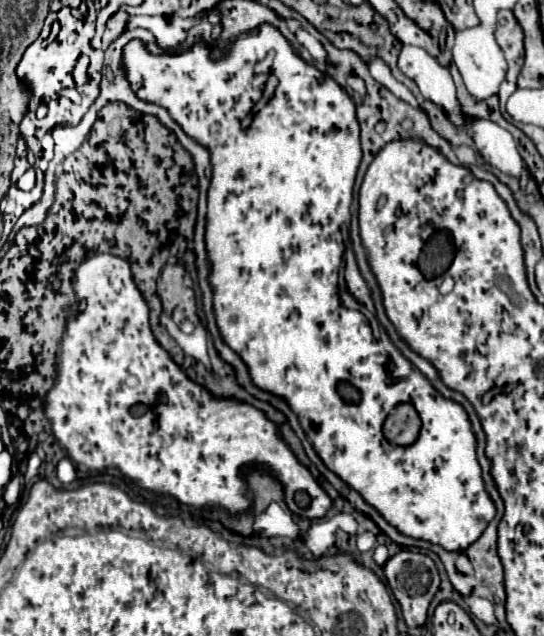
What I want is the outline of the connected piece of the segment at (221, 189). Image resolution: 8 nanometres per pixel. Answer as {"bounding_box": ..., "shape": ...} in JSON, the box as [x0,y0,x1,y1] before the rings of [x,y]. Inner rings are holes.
{"bounding_box":[121,23,495,551],"shape":[[[269,23],[259,25],[257,33],[255,31],[241,33],[233,43],[227,45],[227,53],[221,59],[213,59],[211,51],[213,49],[209,43],[197,41],[183,53],[153,55],[147,51],[147,45],[143,41],[133,39],[123,47],[121,61],[123,61],[123,71],[127,75],[127,81],[133,89],[133,93],[141,101],[165,107],[169,111],[169,115],[179,123],[179,127],[191,139],[201,143],[211,155],[213,177],[211,177],[211,185],[209,185],[205,247],[207,247],[207,259],[211,265],[209,283],[213,289],[213,313],[215,313],[215,321],[217,321],[217,327],[219,327],[223,341],[245,361],[249,375],[257,387],[261,387],[263,391],[273,393],[289,403],[289,407],[297,415],[307,439],[313,443],[313,449],[323,459],[323,463],[337,477],[341,477],[345,483],[349,483],[357,493],[361,493],[361,497],[369,505],[377,507],[377,511],[381,511],[381,515],[385,515],[385,519],[389,523],[393,523],[393,527],[397,527],[397,531],[401,531],[403,535],[415,537],[415,539],[425,539],[429,543],[441,545],[447,551],[465,551],[465,547],[469,547],[471,543],[475,543],[481,537],[487,523],[495,517],[495,503],[491,501],[489,493],[485,491],[485,483],[481,477],[481,465],[477,461],[477,451],[475,451],[477,437],[471,429],[471,421],[467,417],[467,411],[459,403],[439,395],[435,391],[435,387],[429,383],[429,379],[425,379],[425,375],[421,375],[421,371],[417,371],[417,367],[413,367],[409,361],[405,361],[399,355],[399,351],[393,347],[391,339],[385,333],[381,333],[381,331],[375,333],[369,319],[359,309],[343,307],[343,303],[339,299],[339,263],[343,261],[343,233],[341,233],[341,229],[349,227],[349,221],[351,221],[349,207],[353,201],[353,183],[355,183],[357,167],[361,163],[360,128],[356,117],[356,104],[353,99],[349,99],[349,93],[331,75],[321,73],[315,65],[303,61],[295,53],[295,49],[291,47],[291,43],[281,35],[281,31]],[[247,47],[271,47],[271,51],[275,53],[273,65],[271,65],[271,71],[279,81],[275,91],[267,91],[267,73],[255,71],[255,65],[261,63],[261,57],[257,53],[249,55]],[[339,381],[349,381],[361,393],[359,403],[339,401],[339,393],[337,393]],[[395,403],[415,405],[415,409],[419,411],[421,421],[423,421],[423,427],[421,427],[417,441],[413,445],[409,445],[407,449],[399,447],[399,445],[389,445],[381,433],[381,425],[387,417],[387,407],[395,407]]]}

